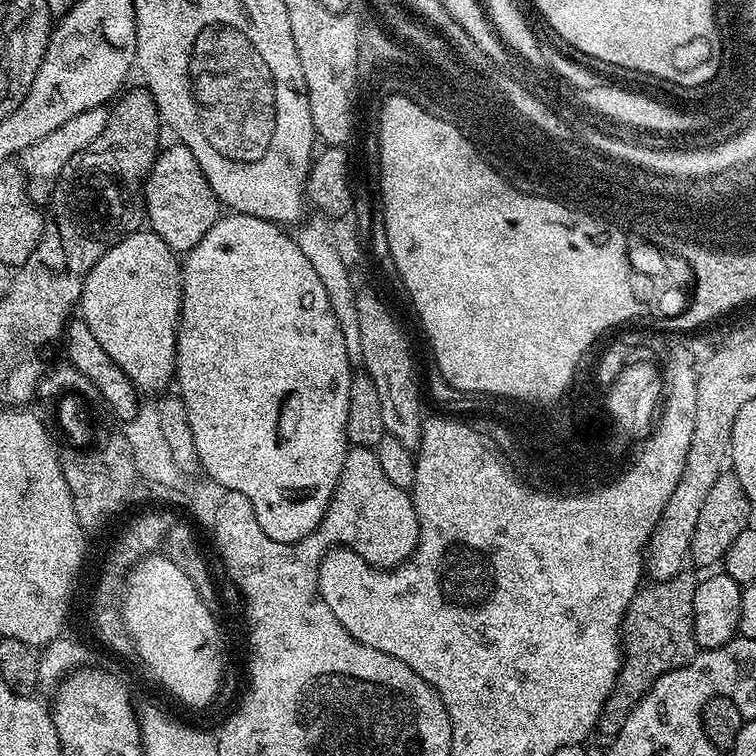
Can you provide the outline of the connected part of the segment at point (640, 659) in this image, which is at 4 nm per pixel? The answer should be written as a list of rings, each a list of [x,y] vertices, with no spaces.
[[[681,574],[669,580],[657,580],[641,587],[620,624],[622,659],[616,685],[610,690],[600,711],[599,735],[605,738],[617,736],[622,730],[624,719],[632,713],[632,707],[644,697],[670,670],[686,666],[697,654],[694,638],[694,590],[697,577]]]

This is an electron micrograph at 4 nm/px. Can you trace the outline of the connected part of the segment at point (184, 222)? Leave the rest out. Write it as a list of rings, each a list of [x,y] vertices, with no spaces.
[[[172,142],[172,145],[161,147],[156,153],[156,160],[152,163],[152,169],[148,171],[148,179],[144,181],[144,211],[146,213],[146,224],[151,231],[166,242],[173,252],[187,254],[202,238],[206,238],[206,230],[214,226],[222,212],[222,205],[216,199],[214,190],[210,190],[210,182],[206,182],[206,174],[202,174],[202,166],[194,159],[194,154],[186,150],[186,146],[179,142]]]

